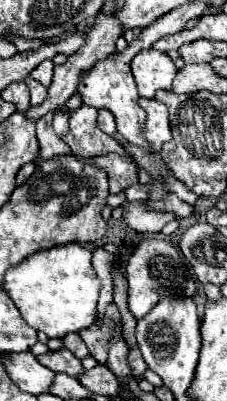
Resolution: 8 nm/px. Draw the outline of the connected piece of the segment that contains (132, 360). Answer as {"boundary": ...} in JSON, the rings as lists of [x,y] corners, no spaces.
{"boundary":[[[131,348],[131,350],[129,350],[129,364],[131,364],[131,368],[133,368],[135,378],[141,378],[141,376],[143,376],[143,372],[147,370],[145,360],[143,360],[143,356],[141,356],[139,348]]]}

